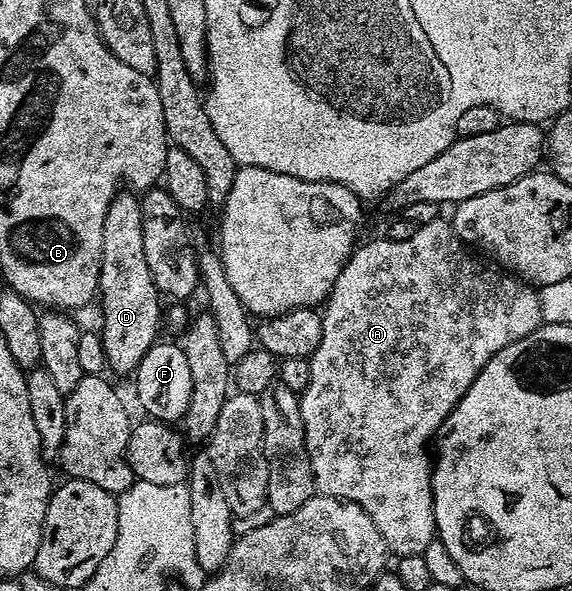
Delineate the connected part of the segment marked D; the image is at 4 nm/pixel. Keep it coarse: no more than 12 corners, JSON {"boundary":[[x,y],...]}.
{"boundary":[[142,199],[104,216],[97,297],[106,365],[133,375],[159,341]]}

